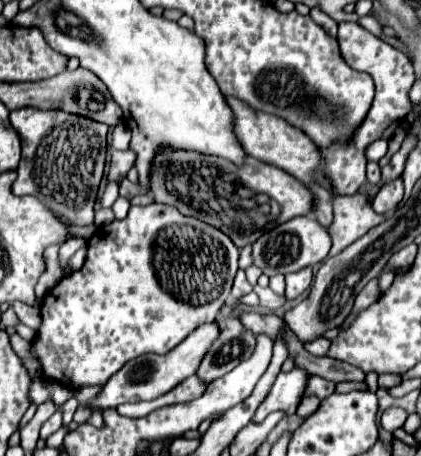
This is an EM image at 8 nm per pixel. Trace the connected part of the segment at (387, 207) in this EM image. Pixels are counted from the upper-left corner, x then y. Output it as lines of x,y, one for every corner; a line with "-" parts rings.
393,180
393,184
385,184
385,188
381,188
381,192
375,196
371,208
377,214
391,214
399,202
403,200
403,184
401,180

